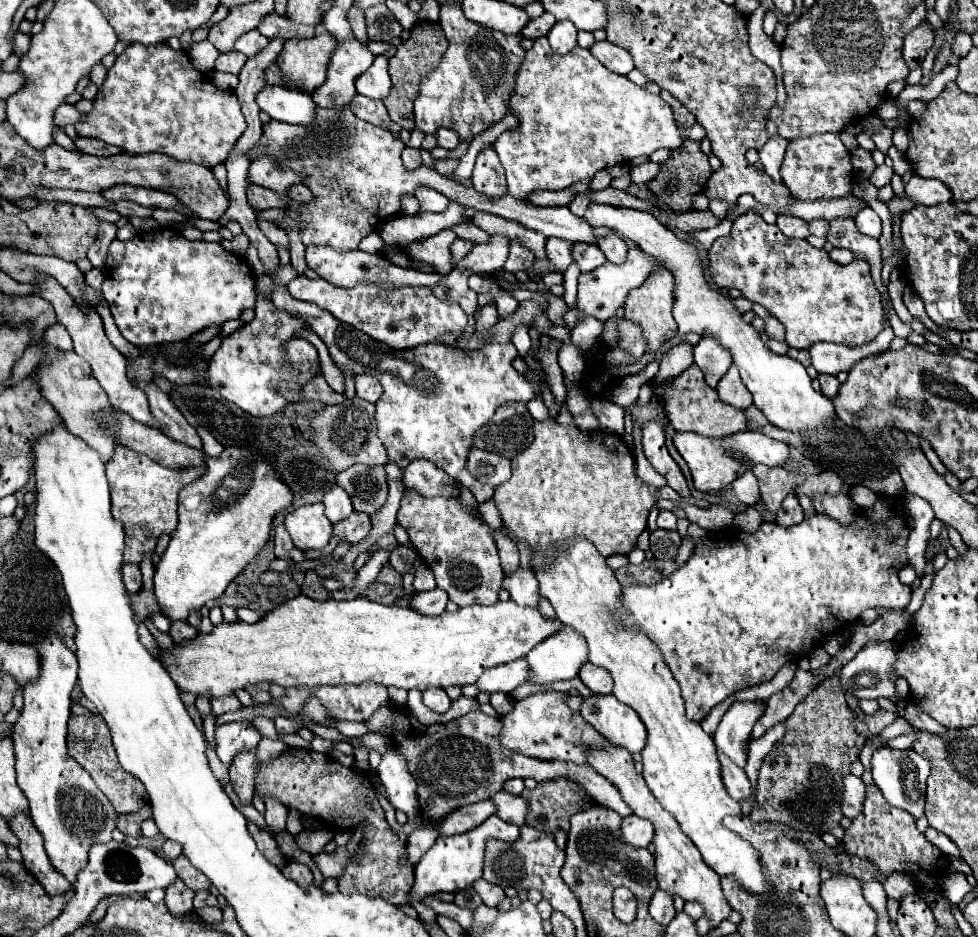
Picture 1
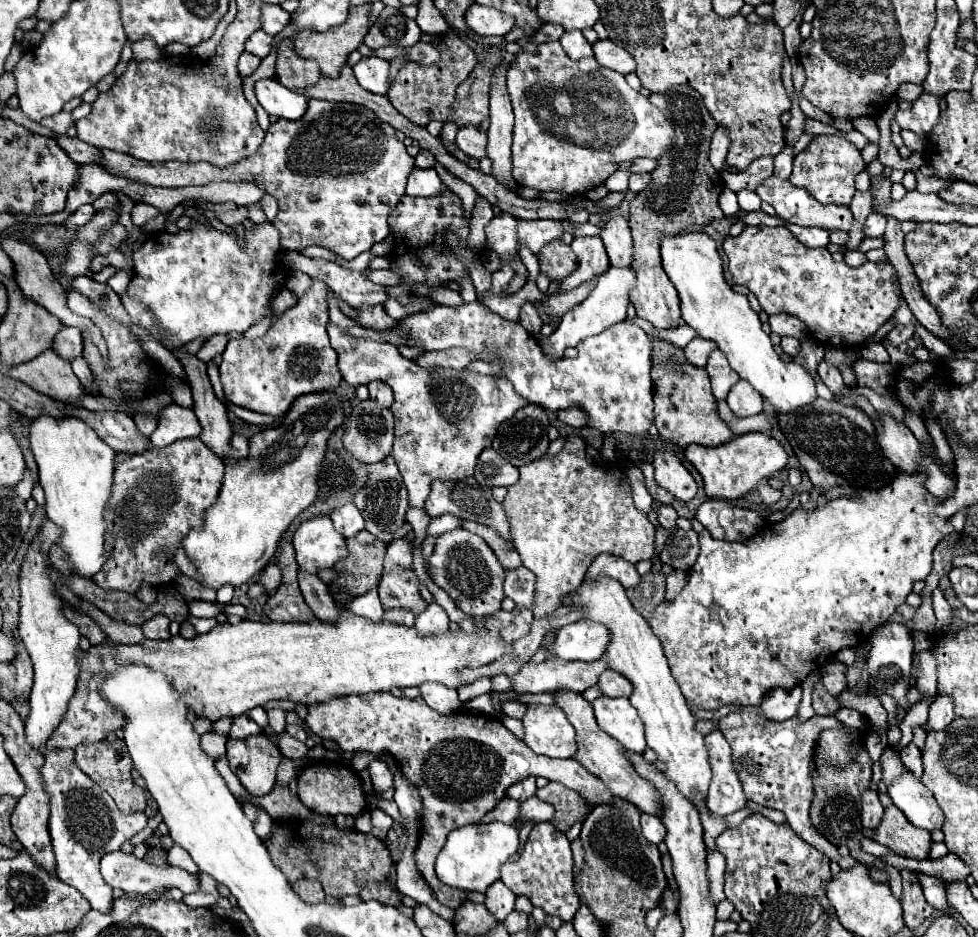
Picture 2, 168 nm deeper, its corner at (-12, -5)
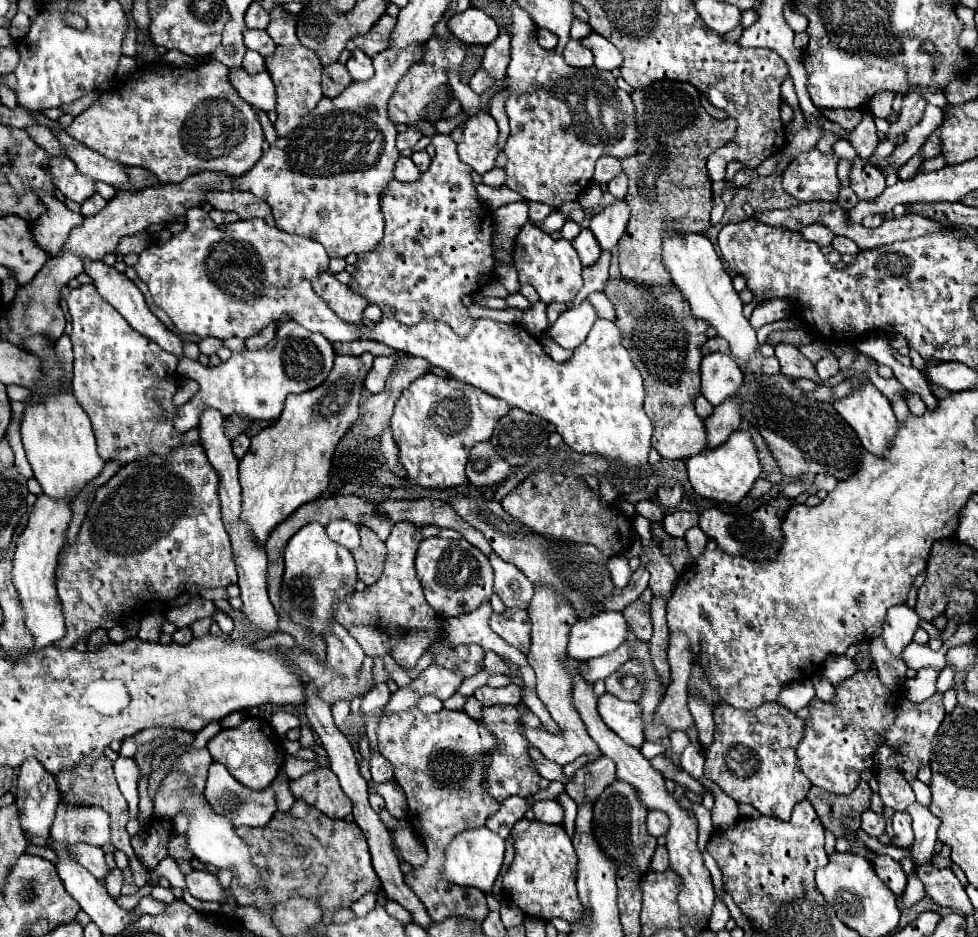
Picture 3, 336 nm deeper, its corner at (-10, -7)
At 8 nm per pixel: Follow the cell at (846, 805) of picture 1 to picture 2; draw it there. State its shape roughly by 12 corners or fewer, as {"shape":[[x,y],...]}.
{"shape":[[865,791],[861,821],[877,829],[883,819],[883,805],[875,791]]}

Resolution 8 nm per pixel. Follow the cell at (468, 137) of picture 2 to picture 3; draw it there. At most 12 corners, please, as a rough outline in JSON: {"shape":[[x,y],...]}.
{"shape":[[477,113],[463,127],[459,159],[479,175],[497,159],[497,123]]}

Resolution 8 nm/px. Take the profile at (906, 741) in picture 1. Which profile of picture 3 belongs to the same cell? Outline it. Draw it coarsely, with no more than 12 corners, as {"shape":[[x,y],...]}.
{"shape":[[713,709],[705,777],[761,815],[807,797],[805,721]]}

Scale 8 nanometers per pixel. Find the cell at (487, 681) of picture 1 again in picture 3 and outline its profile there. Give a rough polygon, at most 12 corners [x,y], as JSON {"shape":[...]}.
{"shape":[[629,645],[581,665],[587,683],[607,679],[629,659]]}

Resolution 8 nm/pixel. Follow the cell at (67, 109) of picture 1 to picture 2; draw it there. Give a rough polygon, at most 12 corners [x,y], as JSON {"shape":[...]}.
{"shape":[[55,113],[39,121],[43,127],[65,133],[73,125],[71,113]]}

